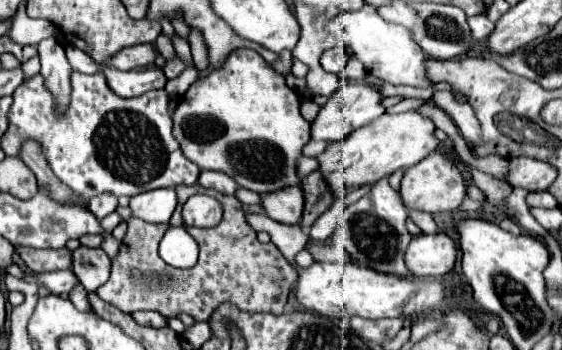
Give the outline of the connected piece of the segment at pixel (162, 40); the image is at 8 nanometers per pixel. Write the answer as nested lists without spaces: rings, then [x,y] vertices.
[[[163,32],[156,39],[157,48],[166,60],[172,60],[175,57],[175,50],[171,40],[165,37]]]

